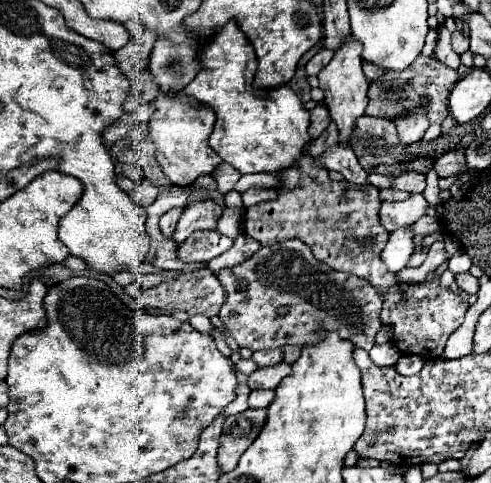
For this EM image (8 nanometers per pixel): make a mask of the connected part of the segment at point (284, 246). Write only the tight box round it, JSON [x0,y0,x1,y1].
[217,240,383,352]

